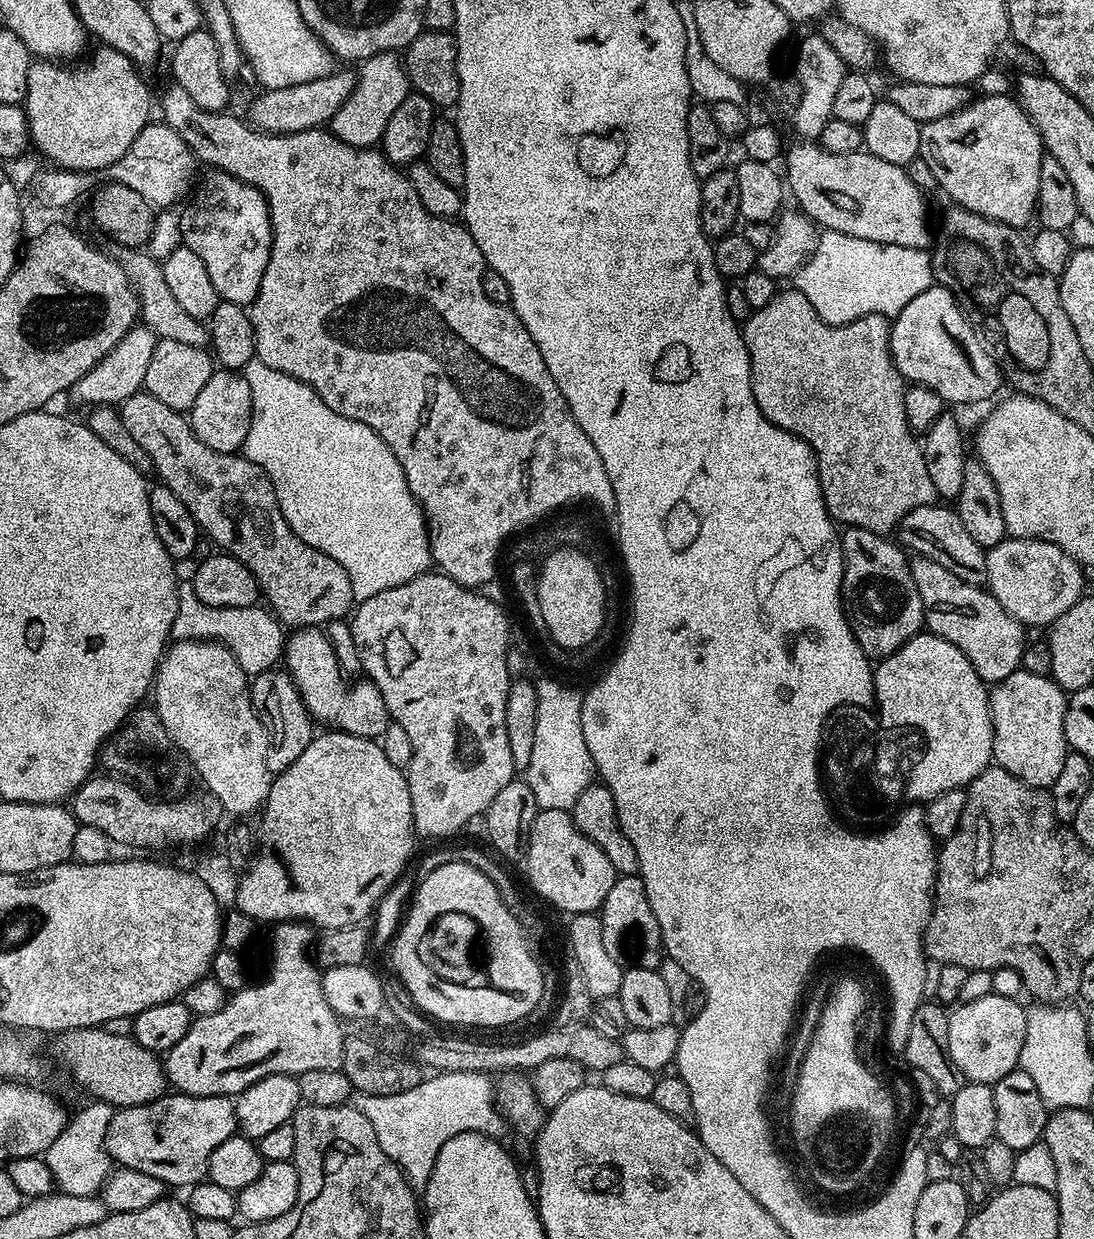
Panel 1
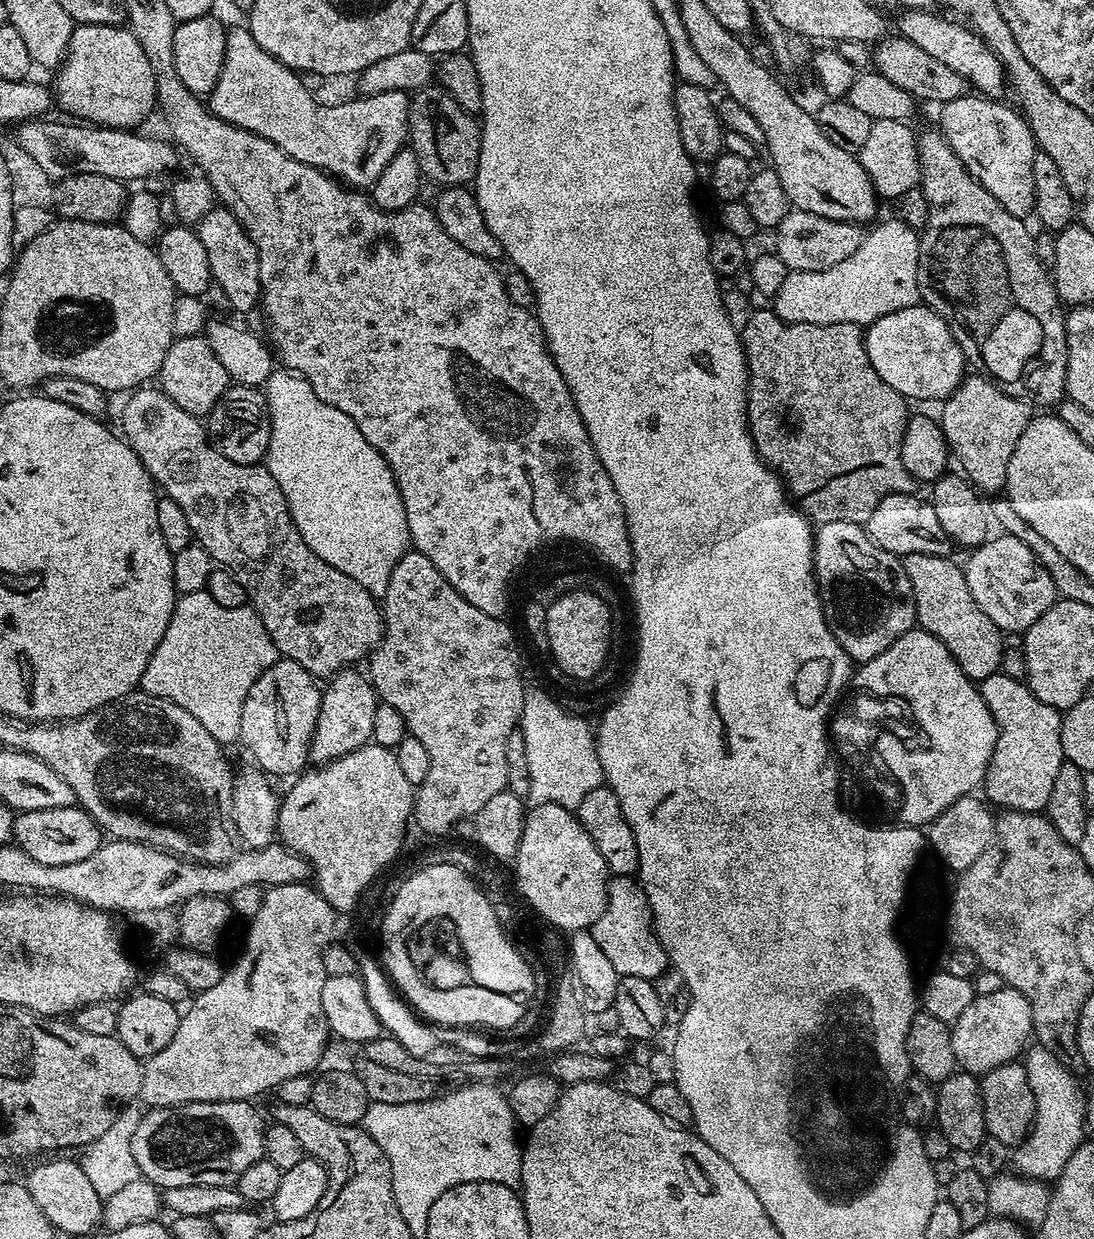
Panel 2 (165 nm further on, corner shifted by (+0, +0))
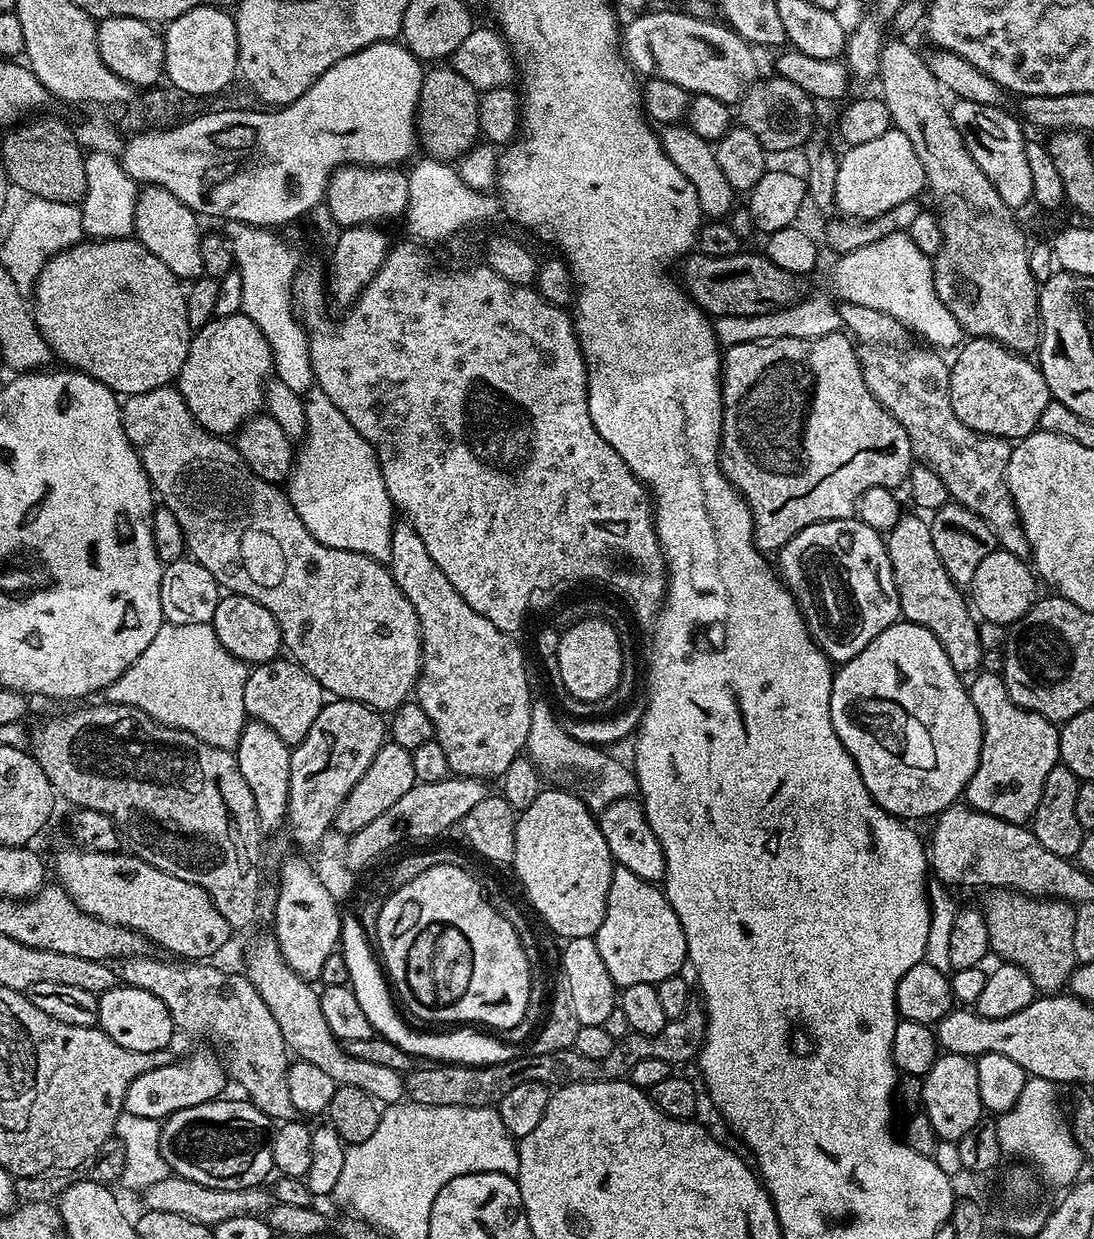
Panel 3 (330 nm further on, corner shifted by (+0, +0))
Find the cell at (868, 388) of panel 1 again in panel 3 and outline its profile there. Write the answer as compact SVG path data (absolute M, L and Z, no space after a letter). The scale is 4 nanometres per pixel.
M837 330L822 338L810 338L809 340L787 336L777 340L763 342L751 340L741 344L727 345L722 356L722 395L724 397L725 429L752 428L752 460L732 460L728 450L724 450L720 454L720 469L724 471L724 477L740 491L740 495L748 503L748 508L752 511L752 527L755 529L754 543L765 554L779 553L780 549L786 546L786 542L790 542L790 538L794 538L800 533L801 528L827 520L847 520L855 517L860 499L866 494L866 490L870 490L874 486L899 489L899 484L901 487L907 481L908 474L914 467L912 447L906 430L902 430L898 418L891 416L880 405L878 398L874 398L870 386L866 386L857 345L854 343L853 337L843 331Z

